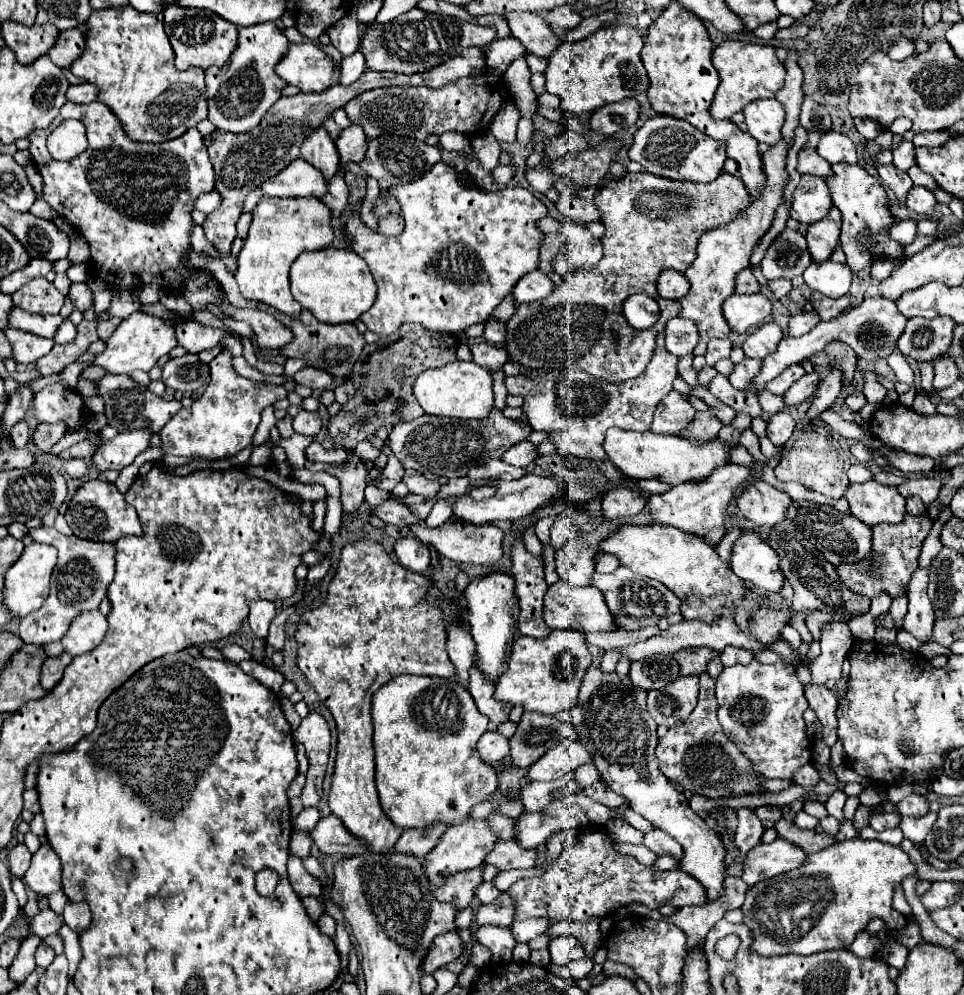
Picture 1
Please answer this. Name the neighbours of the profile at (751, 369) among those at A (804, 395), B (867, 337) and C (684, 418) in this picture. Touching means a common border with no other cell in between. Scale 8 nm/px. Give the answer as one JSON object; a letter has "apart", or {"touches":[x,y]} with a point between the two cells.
{"A":"apart","B":{"touches":[756,375]},"C":"apart"}

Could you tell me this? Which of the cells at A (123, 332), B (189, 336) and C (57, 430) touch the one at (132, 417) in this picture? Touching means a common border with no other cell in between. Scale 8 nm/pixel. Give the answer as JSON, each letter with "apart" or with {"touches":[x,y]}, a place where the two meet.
{"A":{"touches":[118,374]},"B":"apart","C":"apart"}

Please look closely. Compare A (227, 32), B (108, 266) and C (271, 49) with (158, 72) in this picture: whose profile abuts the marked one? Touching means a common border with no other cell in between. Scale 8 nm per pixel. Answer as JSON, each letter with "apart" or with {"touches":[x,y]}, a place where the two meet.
{"A":{"touches":[173,49]},"B":{"touches":[134,139]},"C":{"touches":[204,94]}}

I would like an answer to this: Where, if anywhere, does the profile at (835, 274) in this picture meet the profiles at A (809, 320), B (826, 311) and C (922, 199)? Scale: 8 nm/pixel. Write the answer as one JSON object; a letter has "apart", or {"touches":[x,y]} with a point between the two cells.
{"A":"apart","B":{"touches":[828,295]},"C":"apart"}

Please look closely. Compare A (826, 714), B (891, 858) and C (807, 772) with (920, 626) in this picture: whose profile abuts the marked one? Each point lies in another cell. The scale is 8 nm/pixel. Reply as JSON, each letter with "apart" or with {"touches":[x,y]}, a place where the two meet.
{"A":"apart","B":"apart","C":"apart"}

